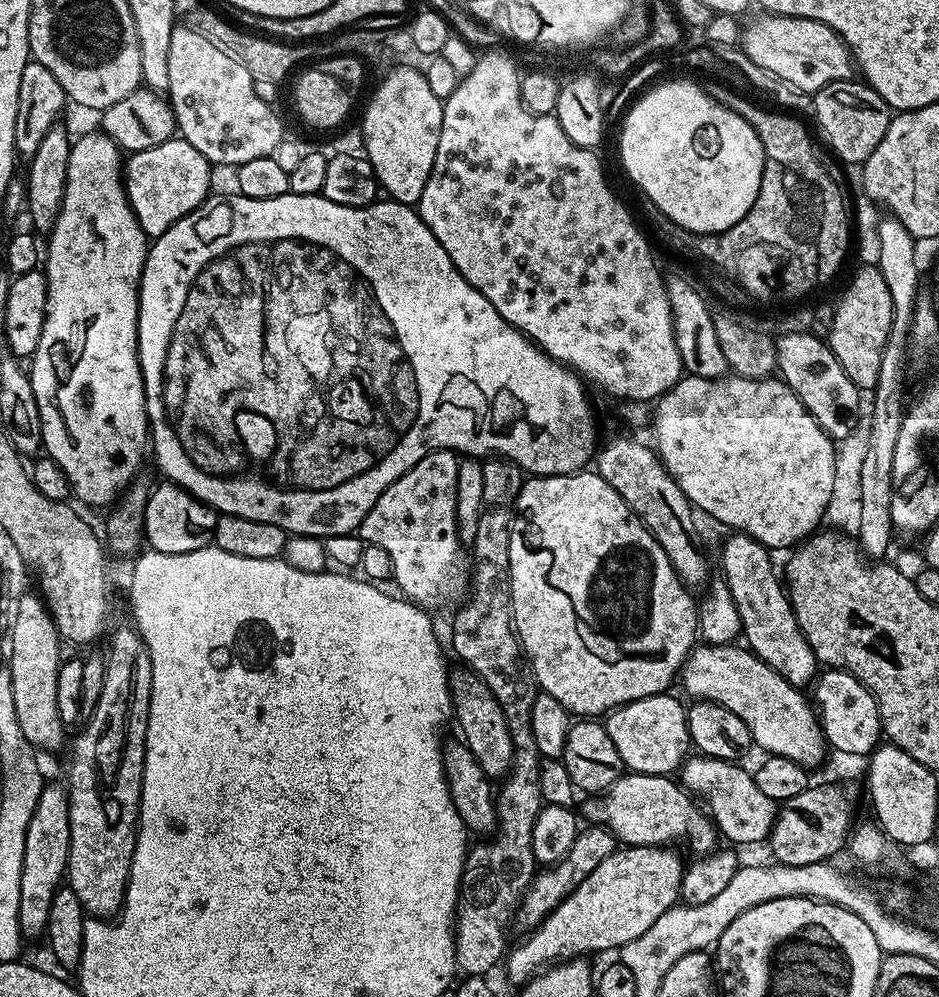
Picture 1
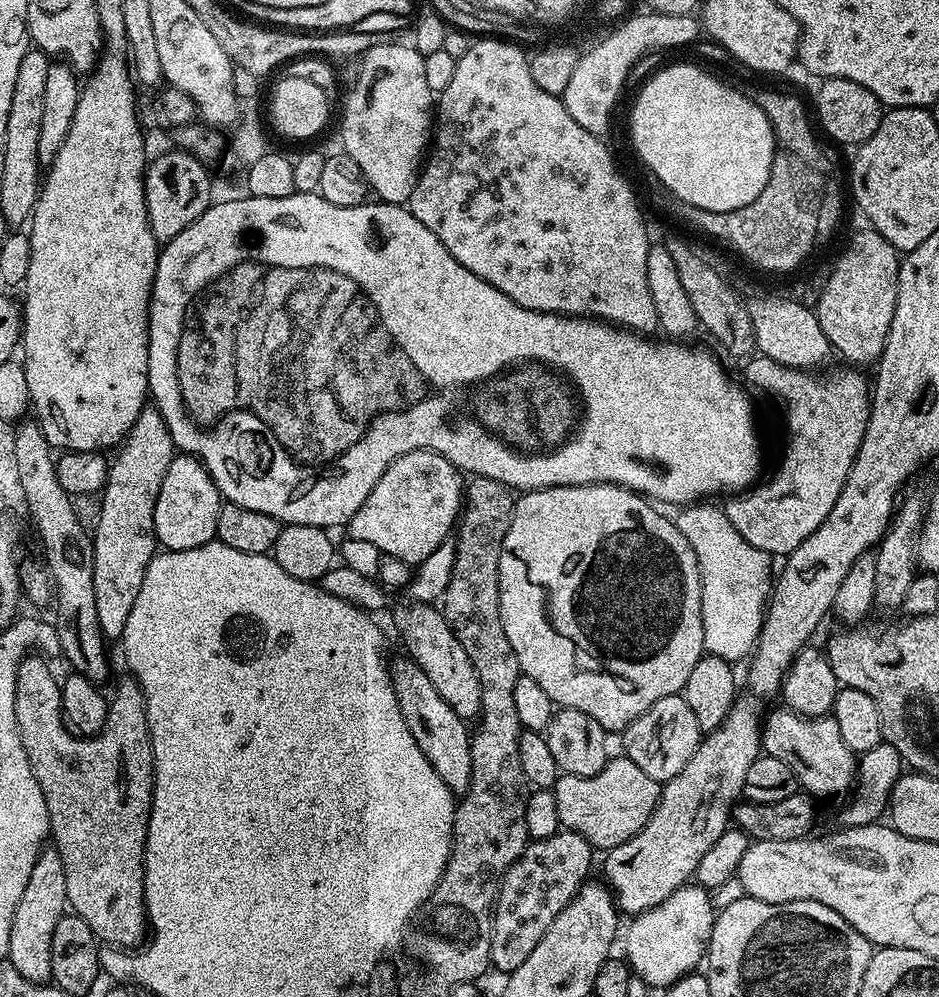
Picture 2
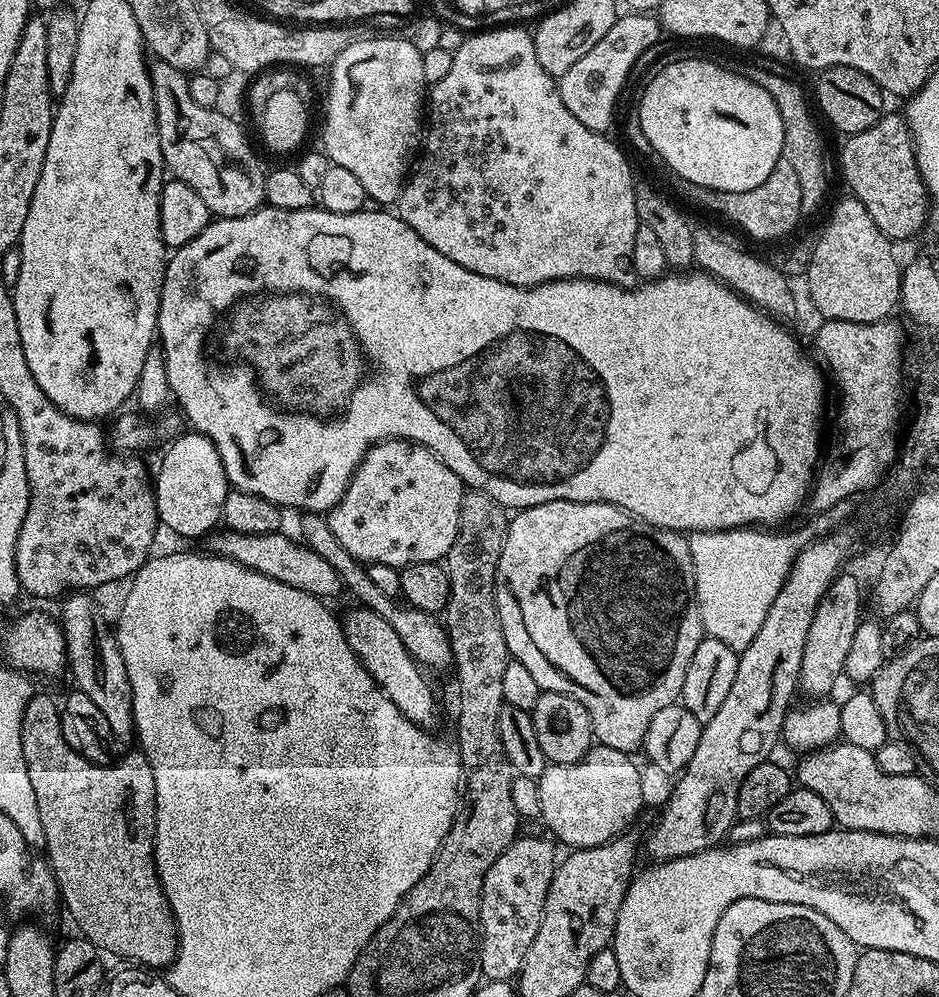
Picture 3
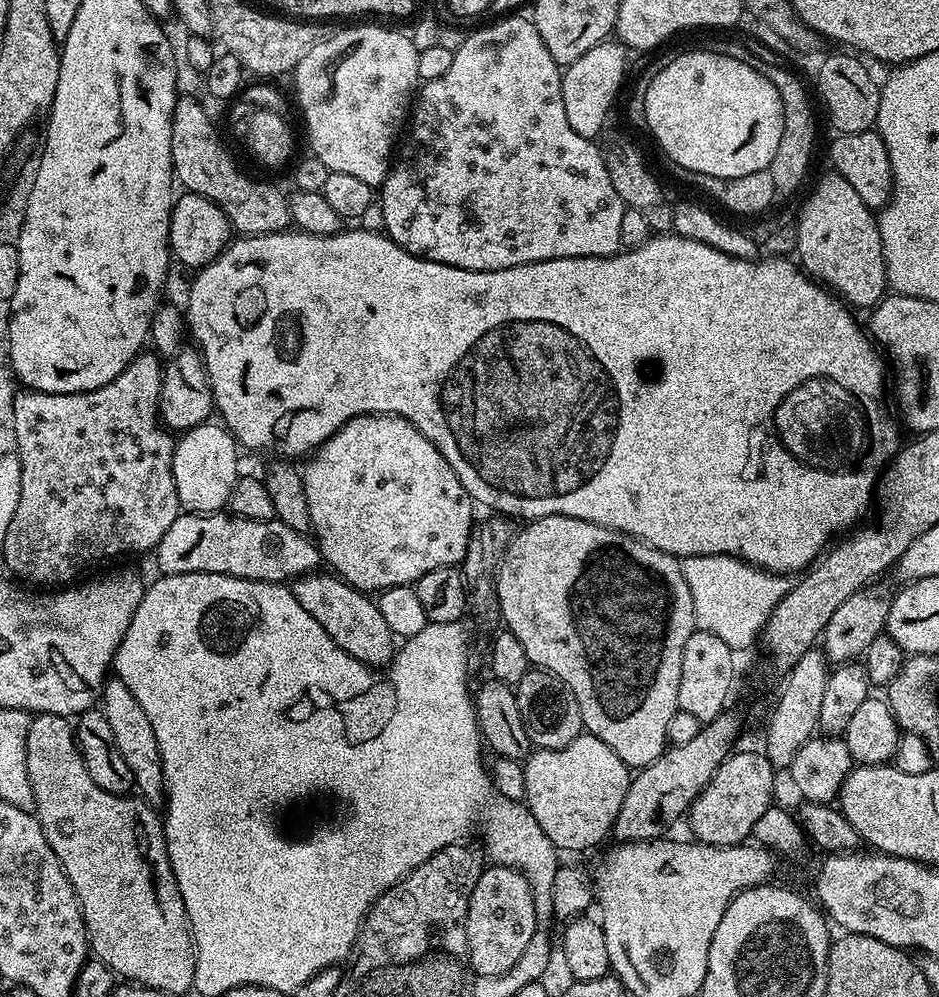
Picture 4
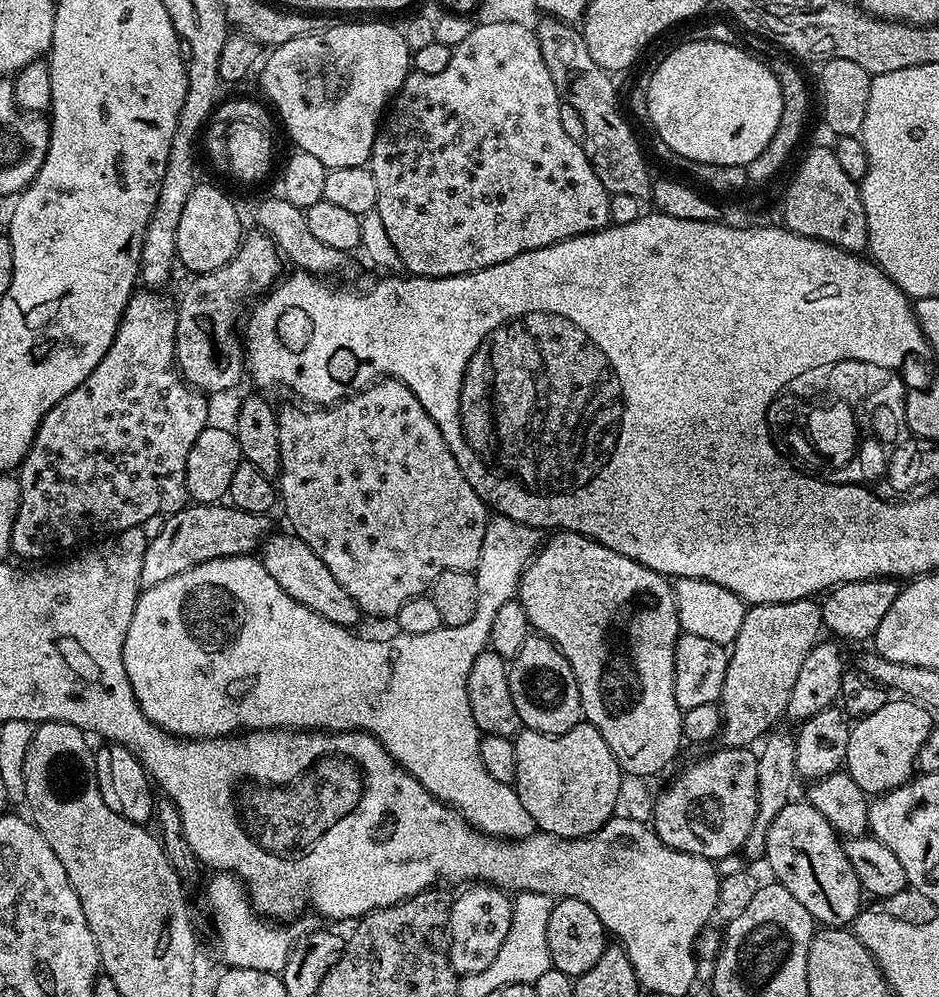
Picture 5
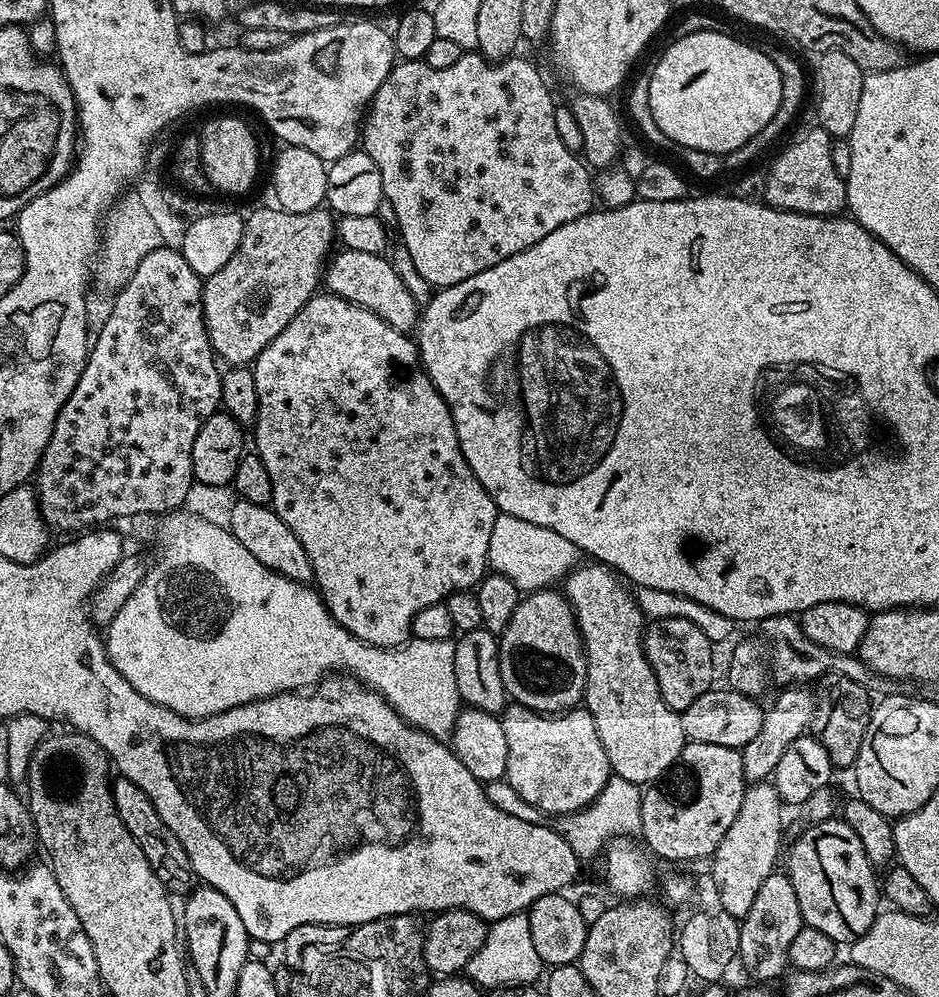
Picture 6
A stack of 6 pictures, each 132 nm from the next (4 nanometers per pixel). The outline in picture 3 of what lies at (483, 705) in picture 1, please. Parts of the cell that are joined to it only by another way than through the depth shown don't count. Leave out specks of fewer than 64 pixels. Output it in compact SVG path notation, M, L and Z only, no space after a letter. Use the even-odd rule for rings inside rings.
M304 514L299 518L301 519L301 534L299 533L299 535L302 537L303 543L307 544L310 550L314 550L314 554L319 554L320 557L326 558L326 562L330 562L330 566L334 566L334 570L338 570L345 589L349 593L352 591L360 599L357 601L363 607L382 614L382 618L386 618L386 622L390 622L390 626L394 626L394 631L398 633L398 638L402 638L402 646L406 646L406 650L410 650L410 654L415 658L417 664L425 669L451 669L453 667L454 659L452 657L448 630L444 627L439 615L412 608L409 604L401 602L397 597L388 596L384 593L370 579L367 567L361 564L359 560L355 560L350 554L350 550L346 550L342 546L342 542L338 542L338 538L334 538L334 530L330 530L328 521L323 515Z

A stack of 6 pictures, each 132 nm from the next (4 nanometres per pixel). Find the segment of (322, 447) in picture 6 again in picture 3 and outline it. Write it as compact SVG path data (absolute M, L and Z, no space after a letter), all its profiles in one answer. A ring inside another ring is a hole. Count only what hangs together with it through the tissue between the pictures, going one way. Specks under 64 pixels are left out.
M384 440L362 458L346 494L327 513L326 519L330 530L334 530L334 538L365 566L385 564L402 569L414 562L440 562L447 557L450 546L454 546L465 491L466 486L458 474L428 448L413 444L411 440Z

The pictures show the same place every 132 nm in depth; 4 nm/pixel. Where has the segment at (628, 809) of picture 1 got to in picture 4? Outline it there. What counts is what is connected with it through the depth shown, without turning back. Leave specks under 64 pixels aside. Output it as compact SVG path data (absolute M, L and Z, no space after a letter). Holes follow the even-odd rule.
M582 734L561 748L536 748L523 761L523 766L526 774L524 800L553 848L561 853L584 852L610 836L616 826L618 810L622 810L626 790L632 784L632 776L628 765L610 750L610 746L606 746L606 742L602 742L602 738Z

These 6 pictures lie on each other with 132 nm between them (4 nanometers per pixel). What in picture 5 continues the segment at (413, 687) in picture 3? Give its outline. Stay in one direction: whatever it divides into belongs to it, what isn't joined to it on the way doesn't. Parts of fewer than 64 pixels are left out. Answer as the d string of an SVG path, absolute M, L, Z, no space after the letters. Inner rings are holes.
M291 531L274 532L263 537L258 549L258 558L262 566L266 566L266 574L270 574L270 578L274 578L274 582L278 582L294 602L306 606L306 610L314 610L314 614L322 614L322 618L343 628L355 629L356 623L362 620L361 610L354 598L338 586L334 574L326 570L326 562L322 562L322 558L318 558L318 554L314 554L314 550L310 550L310 546Z

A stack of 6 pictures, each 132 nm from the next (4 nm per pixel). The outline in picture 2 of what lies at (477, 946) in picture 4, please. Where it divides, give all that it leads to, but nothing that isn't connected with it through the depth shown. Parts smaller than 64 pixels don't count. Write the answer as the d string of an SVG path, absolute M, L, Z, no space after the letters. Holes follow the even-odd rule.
M561 830L550 838L532 840L524 852L506 870L492 910L492 937L490 938L490 964L501 974L518 970L534 946L542 942L542 934L550 930L550 922L562 914L574 894L589 879L594 849L582 834Z

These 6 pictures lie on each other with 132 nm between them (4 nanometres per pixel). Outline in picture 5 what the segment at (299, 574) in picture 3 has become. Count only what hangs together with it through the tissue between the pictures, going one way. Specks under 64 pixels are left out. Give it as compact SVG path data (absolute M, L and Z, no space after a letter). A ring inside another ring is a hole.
M220 502L193 503L181 508L179 512L171 513L163 521L164 529L149 539L146 554L142 554L141 589L158 586L158 582L166 582L166 578L174 578L174 574L182 574L182 570L190 570L214 558L255 553L262 543L262 537L269 531L269 517L257 515L255 512L244 512L231 506L223 508L224 506Z

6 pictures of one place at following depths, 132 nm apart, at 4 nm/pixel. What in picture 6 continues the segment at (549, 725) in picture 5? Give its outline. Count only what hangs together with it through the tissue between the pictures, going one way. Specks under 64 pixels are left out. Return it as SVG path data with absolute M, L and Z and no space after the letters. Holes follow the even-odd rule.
M549 586L527 593L514 610L514 618L510 618L506 630L499 633L498 639L502 686L515 703L535 712L559 714L577 707L583 701L588 660L584 656L584 643L580 637L580 627L576 625L576 615L563 591Z

